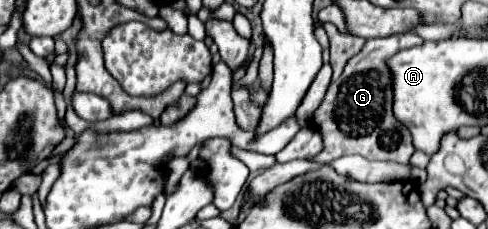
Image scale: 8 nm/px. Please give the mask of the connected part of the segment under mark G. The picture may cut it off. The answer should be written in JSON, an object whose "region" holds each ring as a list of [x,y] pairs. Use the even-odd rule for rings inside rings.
{"region":[[[415,34],[373,38],[365,42],[363,50],[347,62],[339,80],[329,84],[321,106],[313,112],[313,128],[323,138],[323,150],[311,158],[313,162],[331,164],[347,154],[359,154],[367,160],[393,160],[399,164],[409,162],[415,148],[409,130],[401,122],[395,122],[395,116],[391,114],[391,76],[387,74],[383,62],[395,54],[395,50],[421,42],[423,40]]]}

